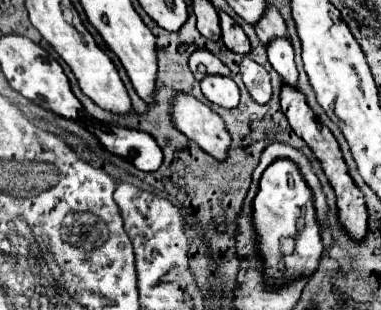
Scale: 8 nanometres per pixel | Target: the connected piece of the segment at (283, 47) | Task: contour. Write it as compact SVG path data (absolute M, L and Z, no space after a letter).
M273 38L273 42L269 42L267 46L267 56L277 74L281 74L287 84L297 86L297 68L293 62L291 42L287 38Z

